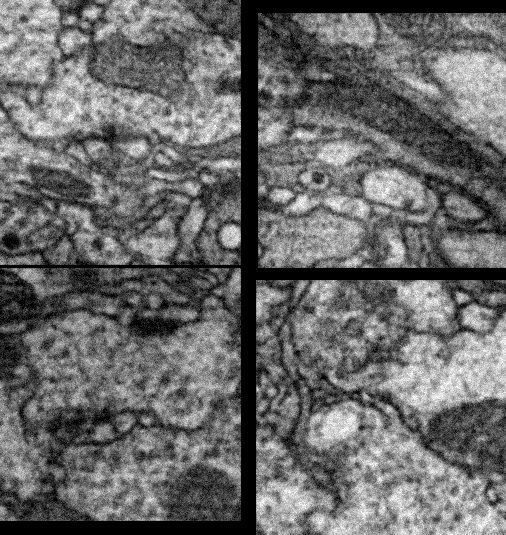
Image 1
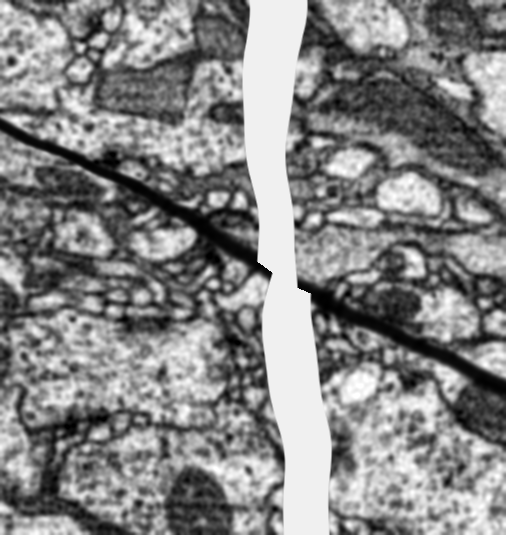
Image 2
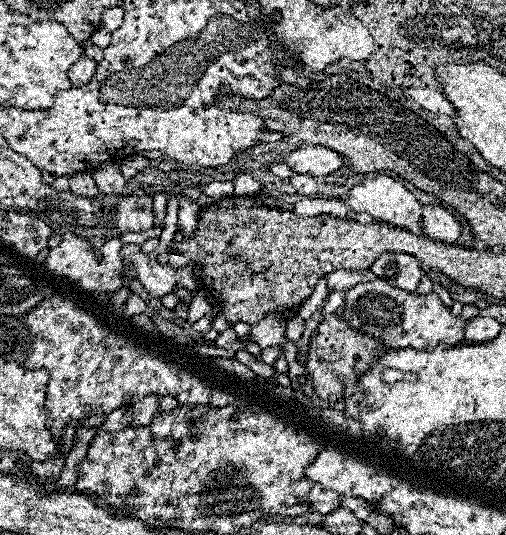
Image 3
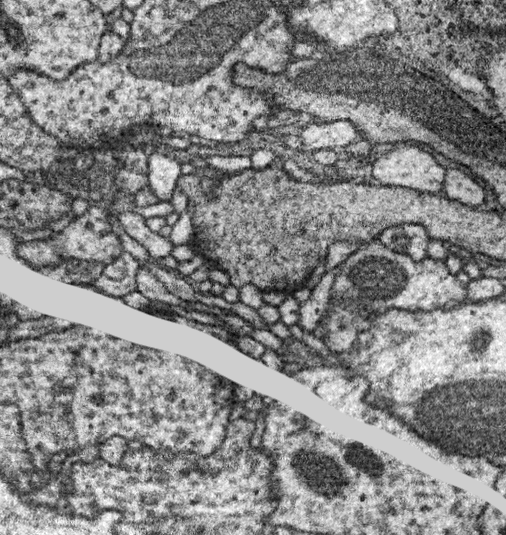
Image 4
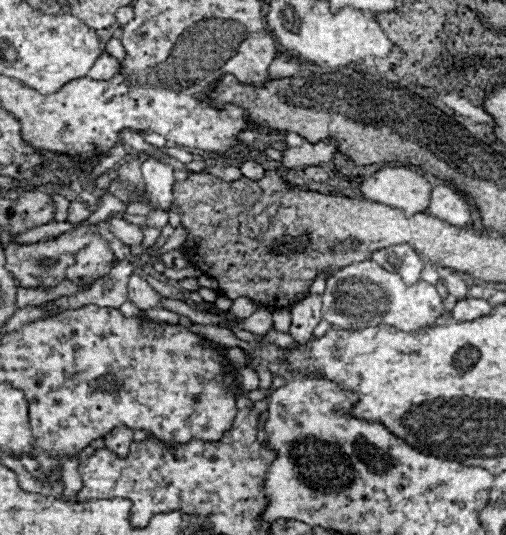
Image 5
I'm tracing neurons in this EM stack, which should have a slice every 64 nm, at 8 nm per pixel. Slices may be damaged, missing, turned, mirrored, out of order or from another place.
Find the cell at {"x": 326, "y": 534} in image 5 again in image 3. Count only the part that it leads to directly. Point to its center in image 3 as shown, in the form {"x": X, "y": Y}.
{"x": 363, "y": 510}

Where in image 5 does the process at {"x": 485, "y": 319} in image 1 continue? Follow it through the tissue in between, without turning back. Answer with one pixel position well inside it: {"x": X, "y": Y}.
{"x": 470, "y": 309}

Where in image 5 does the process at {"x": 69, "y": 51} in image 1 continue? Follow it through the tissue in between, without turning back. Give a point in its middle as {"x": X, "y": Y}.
{"x": 104, "y": 69}

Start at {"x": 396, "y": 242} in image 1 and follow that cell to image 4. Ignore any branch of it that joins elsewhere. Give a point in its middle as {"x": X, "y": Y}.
{"x": 412, "y": 240}

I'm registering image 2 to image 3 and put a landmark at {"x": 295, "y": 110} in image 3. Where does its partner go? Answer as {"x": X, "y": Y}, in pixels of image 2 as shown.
{"x": 331, "y": 108}

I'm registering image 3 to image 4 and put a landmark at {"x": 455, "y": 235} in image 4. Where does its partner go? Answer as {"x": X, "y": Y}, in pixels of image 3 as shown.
{"x": 448, "y": 272}

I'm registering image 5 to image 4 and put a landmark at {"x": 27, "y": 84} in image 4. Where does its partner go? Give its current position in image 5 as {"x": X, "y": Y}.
{"x": 20, "y": 97}

